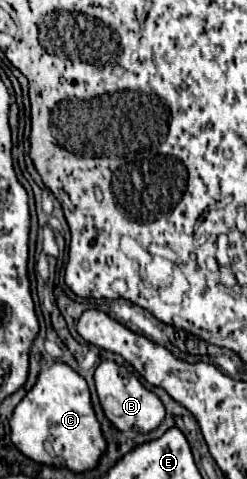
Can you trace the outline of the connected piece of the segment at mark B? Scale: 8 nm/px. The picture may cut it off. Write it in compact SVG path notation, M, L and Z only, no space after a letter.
M102 360L100 366L94 372L96 380L96 392L102 404L102 410L106 418L118 428L118 430L130 430L136 428L138 432L150 432L156 430L158 424L164 420L164 404L156 394L144 388L144 384L130 372L124 372L116 362Z

